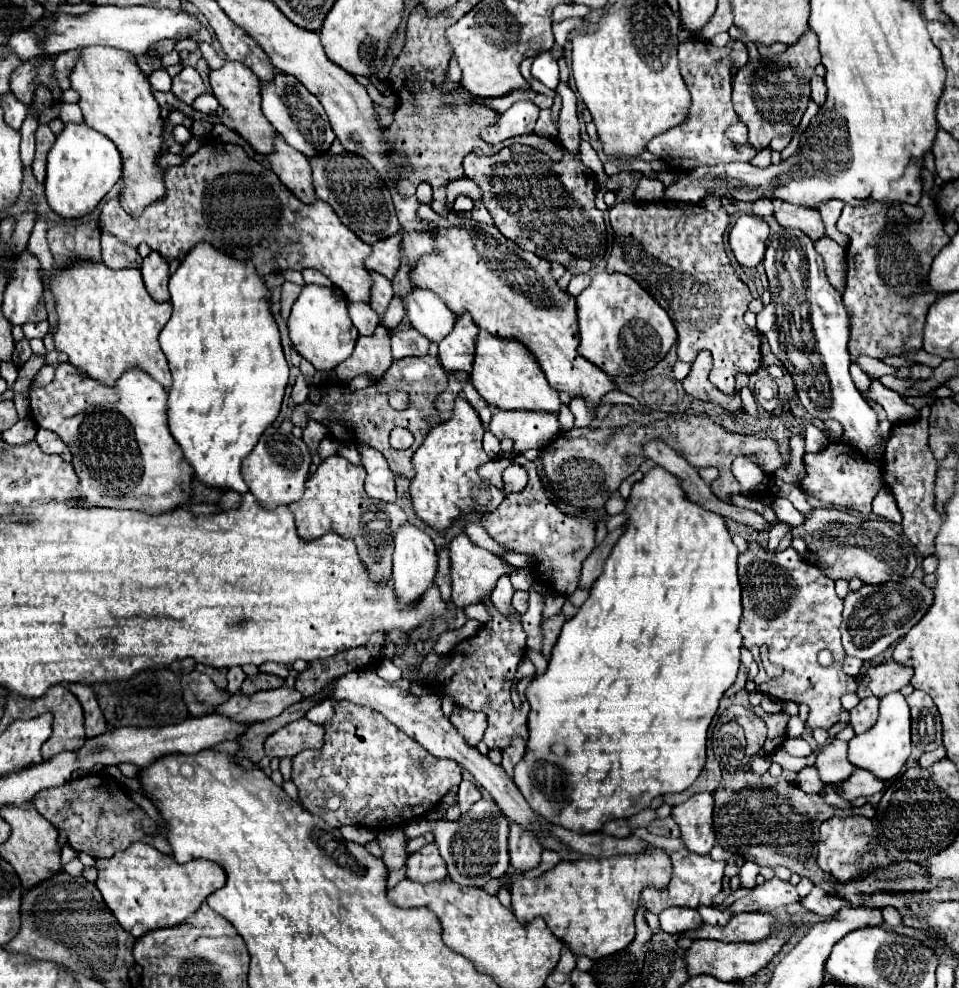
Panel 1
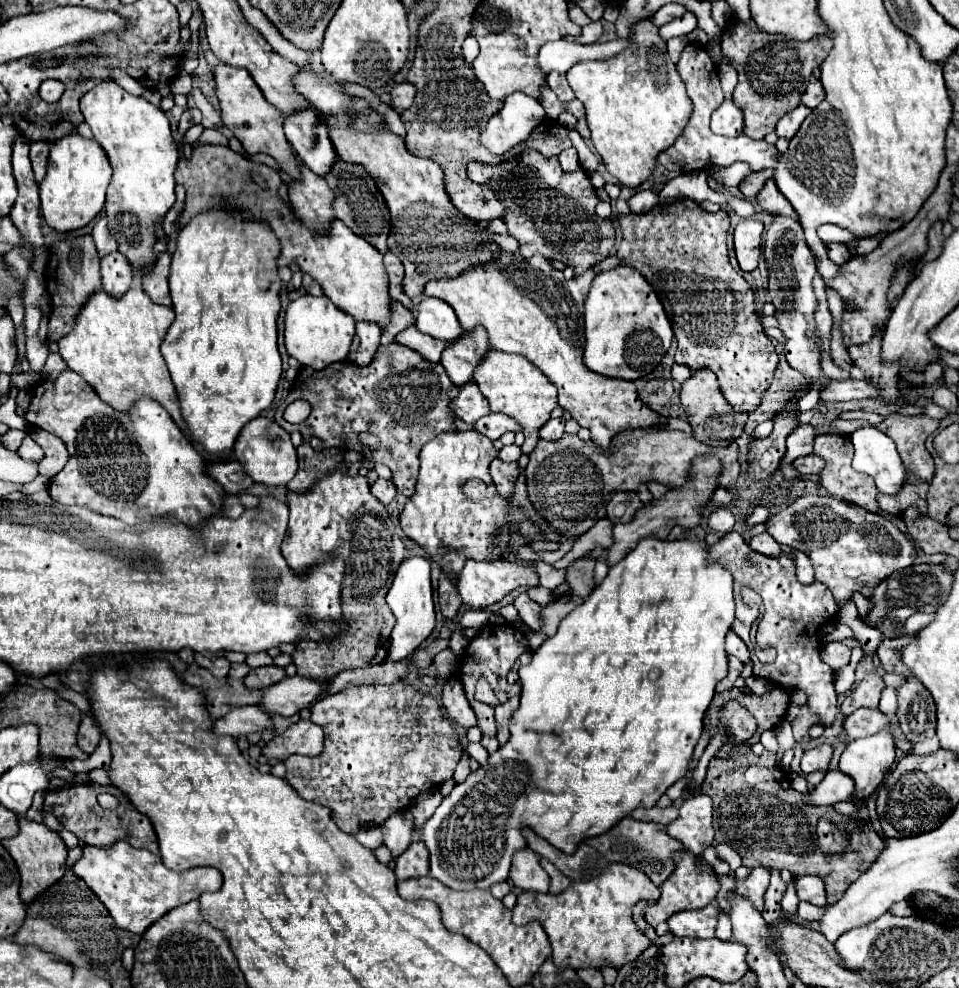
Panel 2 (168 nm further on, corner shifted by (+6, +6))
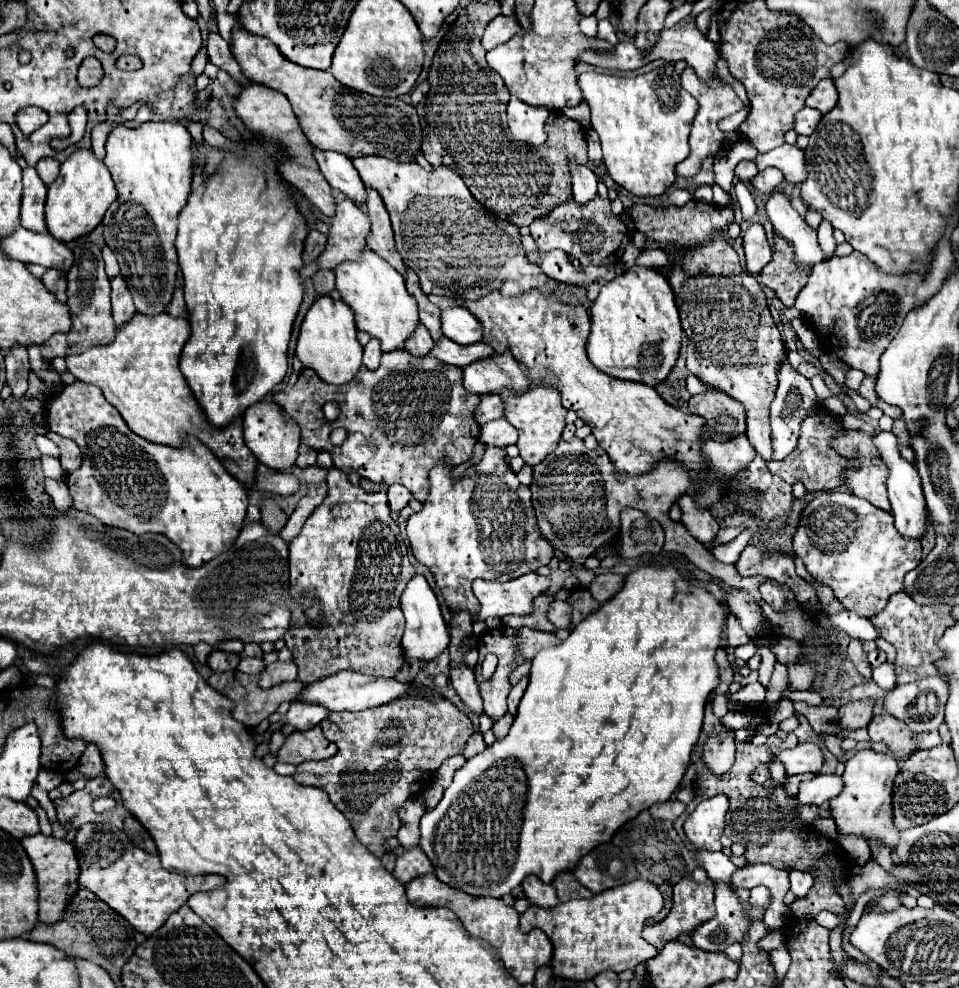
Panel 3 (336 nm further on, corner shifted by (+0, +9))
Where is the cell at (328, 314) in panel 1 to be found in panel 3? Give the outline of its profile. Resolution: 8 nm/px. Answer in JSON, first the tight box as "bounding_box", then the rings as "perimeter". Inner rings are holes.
{"bounding_box":[296,296,362,384],"perimeter":[[[332,296],[316,298],[312,308],[308,310],[298,344],[296,344],[296,356],[306,368],[312,368],[318,372],[318,376],[328,384],[348,384],[356,372],[362,368],[362,346],[356,338],[356,324],[354,324],[354,312],[350,306],[342,300],[336,300]]]}

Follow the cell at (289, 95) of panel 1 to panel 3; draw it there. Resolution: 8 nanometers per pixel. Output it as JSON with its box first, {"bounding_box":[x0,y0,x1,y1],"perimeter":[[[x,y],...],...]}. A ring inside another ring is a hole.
{"bounding_box":[314,148,366,206],"perimeter":[[[318,148],[314,150],[314,156],[330,186],[346,194],[358,206],[362,206],[366,200],[366,186],[360,180],[360,174],[356,172],[352,160],[338,152],[324,152]]]}

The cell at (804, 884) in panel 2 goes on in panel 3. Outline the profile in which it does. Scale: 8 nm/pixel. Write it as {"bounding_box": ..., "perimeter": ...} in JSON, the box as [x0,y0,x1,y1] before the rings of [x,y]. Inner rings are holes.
{"bounding_box":[790,870,814,898],"perimeter":[[[790,870],[790,890],[796,894],[796,898],[804,898],[812,886],[814,886],[812,874]]]}

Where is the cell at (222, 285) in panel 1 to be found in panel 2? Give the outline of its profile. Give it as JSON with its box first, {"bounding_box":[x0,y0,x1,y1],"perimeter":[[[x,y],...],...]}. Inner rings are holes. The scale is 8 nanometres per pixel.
{"bounding_box":[160,209,282,457],"perimeter":[[[222,209],[206,211],[204,215],[194,217],[186,227],[182,227],[182,231],[178,235],[178,245],[176,245],[176,251],[172,255],[172,265],[170,265],[170,275],[168,275],[172,309],[176,313],[176,319],[170,325],[170,329],[166,331],[168,335],[164,337],[160,349],[162,349],[164,361],[168,365],[168,371],[172,375],[176,393],[178,393],[184,425],[186,425],[186,429],[190,433],[190,439],[204,449],[206,457],[220,457],[224,453],[230,453],[230,449],[234,447],[242,427],[248,421],[256,419],[264,409],[268,409],[272,405],[272,399],[274,399],[274,393],[276,393],[276,387],[278,387],[278,381],[280,381],[280,375],[282,375],[282,359],[280,359],[278,343],[276,343],[276,339],[278,339],[276,337],[276,317],[278,317],[278,311],[280,311],[278,293],[280,293],[280,287],[282,287],[282,281],[280,281],[280,277],[276,273],[276,257],[278,257],[278,253],[280,253],[280,243],[278,243],[276,235],[270,231],[270,227],[266,227],[266,223],[252,223],[250,221],[250,223],[244,225],[242,219],[232,217]]]}

